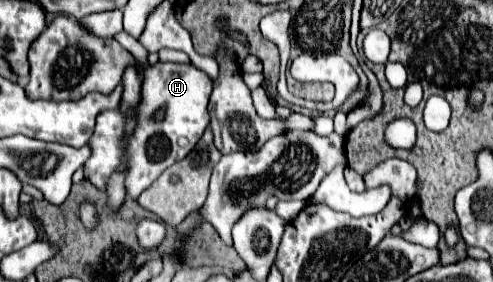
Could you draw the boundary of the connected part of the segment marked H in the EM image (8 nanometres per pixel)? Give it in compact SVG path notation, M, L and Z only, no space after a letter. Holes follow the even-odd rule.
M120 31L116 39L136 57L136 63L144 69L142 101L138 107L138 125L136 125L136 133L128 139L128 147L126 147L126 153L128 153L126 195L136 199L144 189L148 189L160 177L164 169L168 169L176 161L182 161L202 137L210 121L206 105L212 91L212 81L204 71L196 69L194 65L164 63L164 61L150 65L148 51L144 49L144 45L124 31ZM160 109L164 109L164 119L156 121L154 115Z

